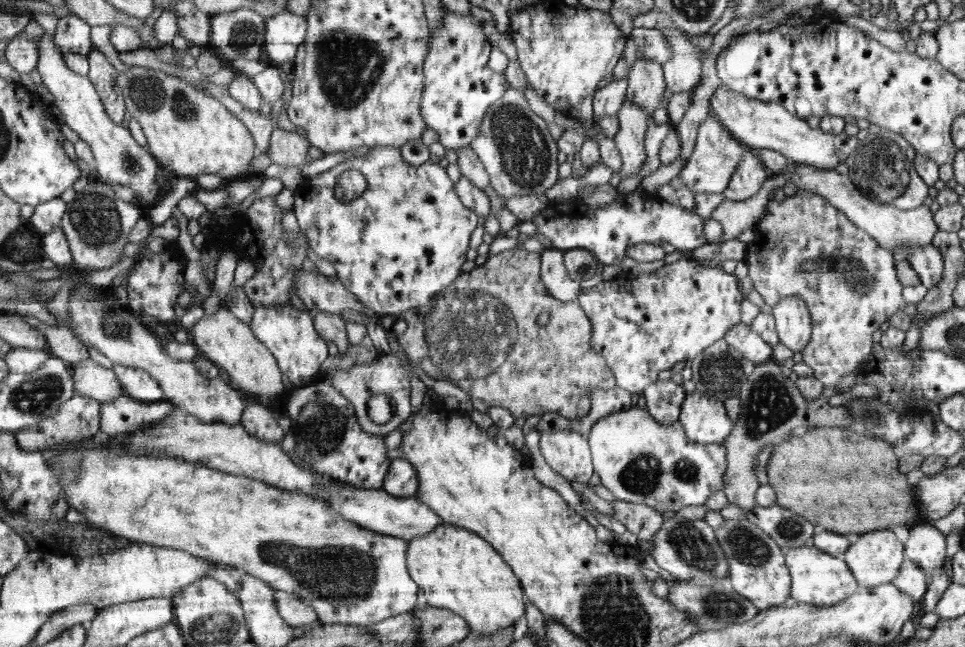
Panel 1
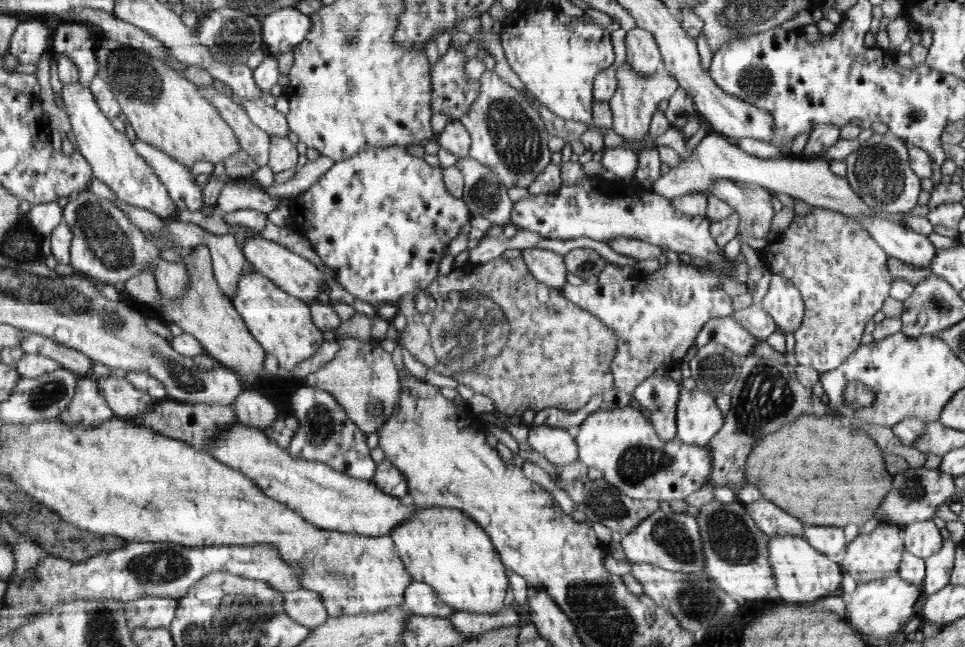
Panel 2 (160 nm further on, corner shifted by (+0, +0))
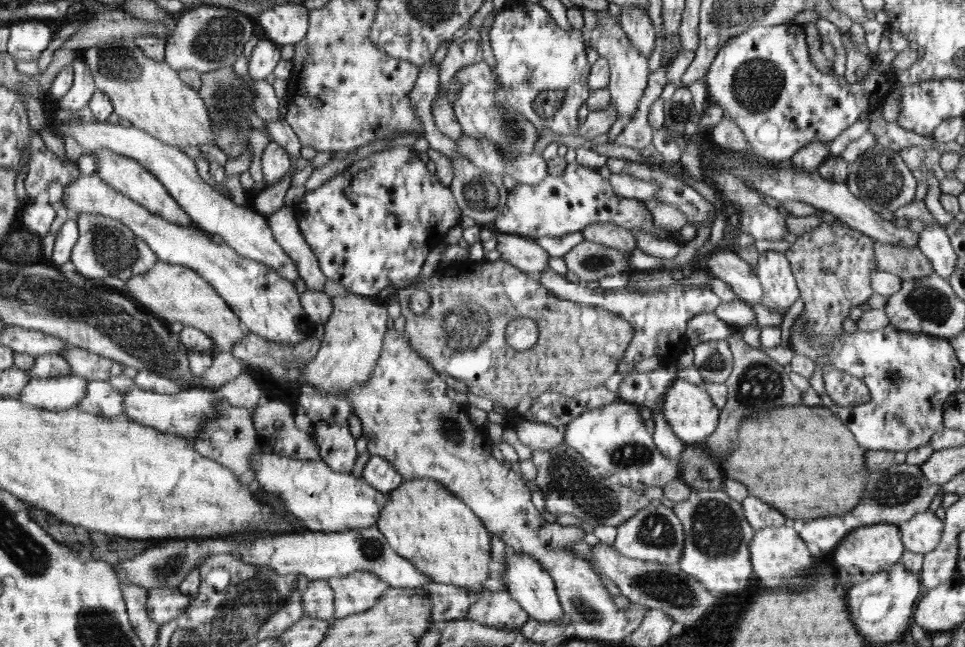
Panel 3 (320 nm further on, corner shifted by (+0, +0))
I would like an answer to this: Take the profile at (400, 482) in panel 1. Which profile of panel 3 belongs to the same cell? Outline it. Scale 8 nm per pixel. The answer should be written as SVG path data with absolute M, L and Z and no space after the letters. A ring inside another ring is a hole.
M372 455L364 466L362 478L385 495L393 493L405 480L388 459Z

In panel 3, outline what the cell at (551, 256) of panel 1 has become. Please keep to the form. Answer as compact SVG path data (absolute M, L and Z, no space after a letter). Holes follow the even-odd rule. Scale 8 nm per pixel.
M496 230L493 236L496 237L495 249L500 252L501 259L513 263L518 270L537 276L549 267L549 254L535 240Z

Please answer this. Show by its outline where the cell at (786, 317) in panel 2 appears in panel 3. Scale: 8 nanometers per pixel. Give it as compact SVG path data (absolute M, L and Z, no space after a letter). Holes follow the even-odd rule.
M765 250L754 265L763 288L761 304L772 312L784 314L800 296L798 282L784 253Z

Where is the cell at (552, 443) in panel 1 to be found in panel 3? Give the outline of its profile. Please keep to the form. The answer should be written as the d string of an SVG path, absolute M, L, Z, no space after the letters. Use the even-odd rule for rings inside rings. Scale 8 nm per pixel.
M523 421L515 426L516 437L520 443L528 446L530 451L550 451L564 444L564 429L545 423Z

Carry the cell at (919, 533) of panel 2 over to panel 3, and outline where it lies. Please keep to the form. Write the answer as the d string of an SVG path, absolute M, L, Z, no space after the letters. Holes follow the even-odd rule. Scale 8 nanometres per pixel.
M930 510L915 514L899 525L905 550L923 556L938 546L943 531L943 520Z

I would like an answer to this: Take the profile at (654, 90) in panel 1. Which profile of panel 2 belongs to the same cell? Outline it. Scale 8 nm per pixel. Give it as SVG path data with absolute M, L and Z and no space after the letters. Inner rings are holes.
M638 26L631 28L625 35L625 46L627 64L636 74L646 78L662 67L661 49L650 31Z

